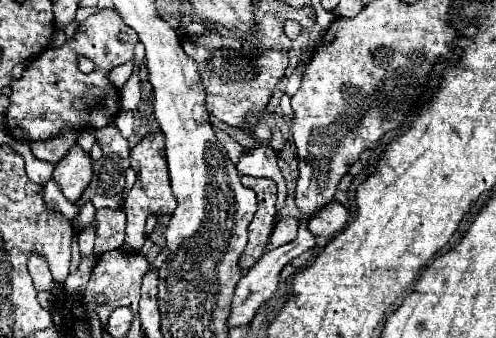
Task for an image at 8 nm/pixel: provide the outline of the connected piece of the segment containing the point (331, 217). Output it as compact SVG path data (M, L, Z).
M333 201L317 217L311 217L309 219L309 229L317 237L331 239L331 237L335 237L347 225L349 217L351 217L349 211L341 203Z

